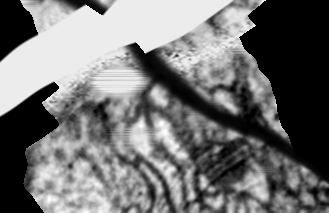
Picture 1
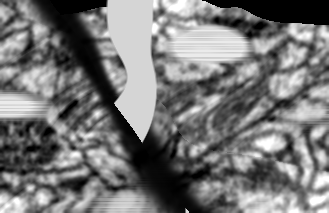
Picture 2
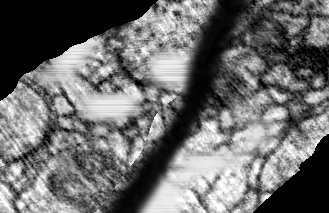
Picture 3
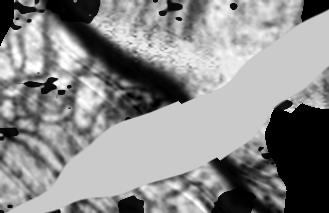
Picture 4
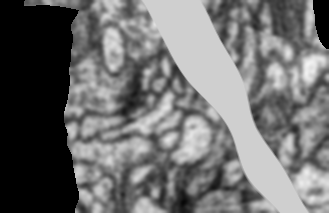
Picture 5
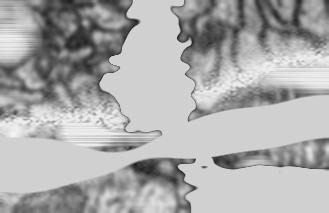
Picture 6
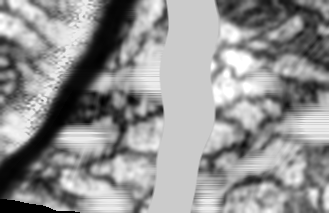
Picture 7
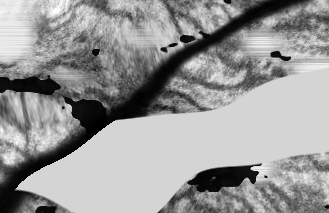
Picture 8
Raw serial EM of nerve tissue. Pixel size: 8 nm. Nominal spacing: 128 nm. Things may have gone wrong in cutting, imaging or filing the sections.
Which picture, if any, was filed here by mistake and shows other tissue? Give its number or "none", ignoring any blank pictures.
8

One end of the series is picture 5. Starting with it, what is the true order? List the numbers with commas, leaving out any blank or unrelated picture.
5, 6, 2, 3, 1, 7, 4

